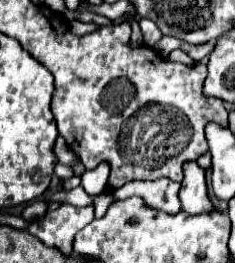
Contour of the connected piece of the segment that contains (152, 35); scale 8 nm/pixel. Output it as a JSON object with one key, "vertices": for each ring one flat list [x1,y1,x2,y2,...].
{"vertices":[[145,18,143,20,143,36,145,36,145,44,153,46,161,38,161,30,157,28,157,24,153,24,153,20]]}

